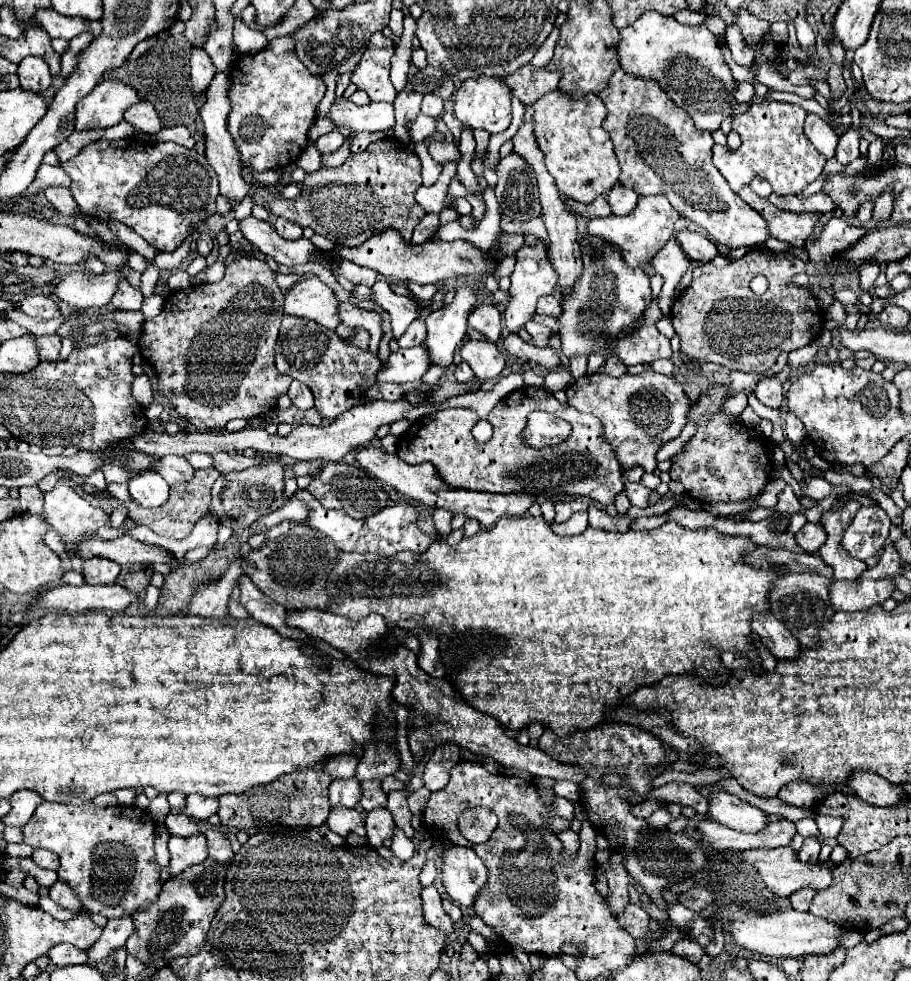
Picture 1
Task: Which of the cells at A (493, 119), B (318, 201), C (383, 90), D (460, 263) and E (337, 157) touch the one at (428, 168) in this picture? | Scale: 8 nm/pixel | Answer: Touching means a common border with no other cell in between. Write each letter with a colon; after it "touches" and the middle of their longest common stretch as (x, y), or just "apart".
A: apart
B: touches (419, 168)
C: apart
D: apart
E: apart

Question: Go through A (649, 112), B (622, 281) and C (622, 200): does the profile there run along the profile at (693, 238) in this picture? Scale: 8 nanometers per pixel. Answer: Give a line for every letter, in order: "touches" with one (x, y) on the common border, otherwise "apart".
A: touches (712, 240)
B: apart
C: apart

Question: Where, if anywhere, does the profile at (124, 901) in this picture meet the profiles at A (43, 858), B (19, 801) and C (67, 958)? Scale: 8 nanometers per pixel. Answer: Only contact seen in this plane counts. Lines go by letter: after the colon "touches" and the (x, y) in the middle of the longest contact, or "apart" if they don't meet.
A: touches (51, 851)
B: touches (34, 813)
C: apart

